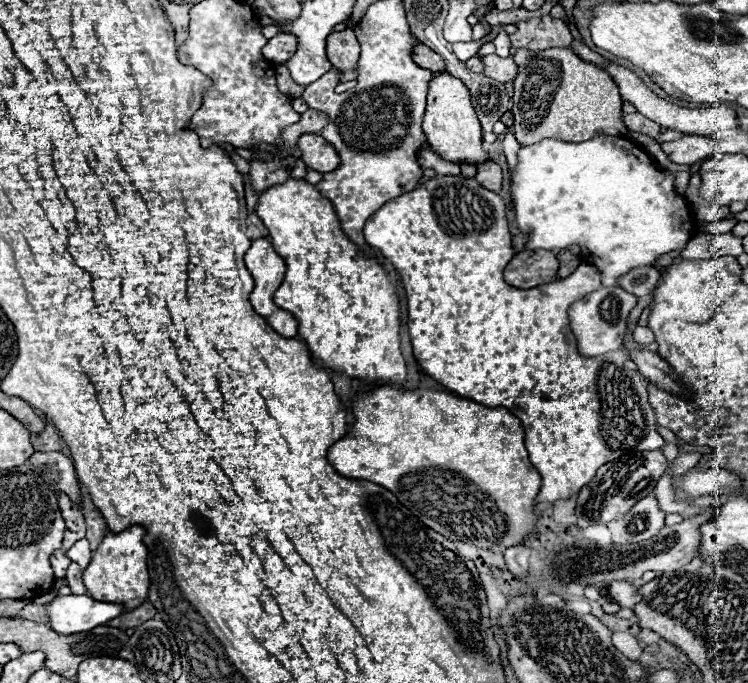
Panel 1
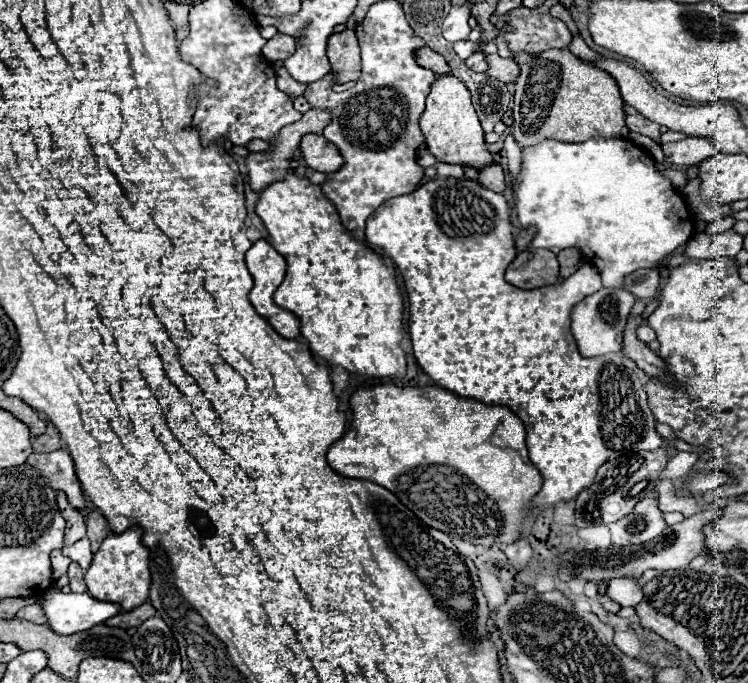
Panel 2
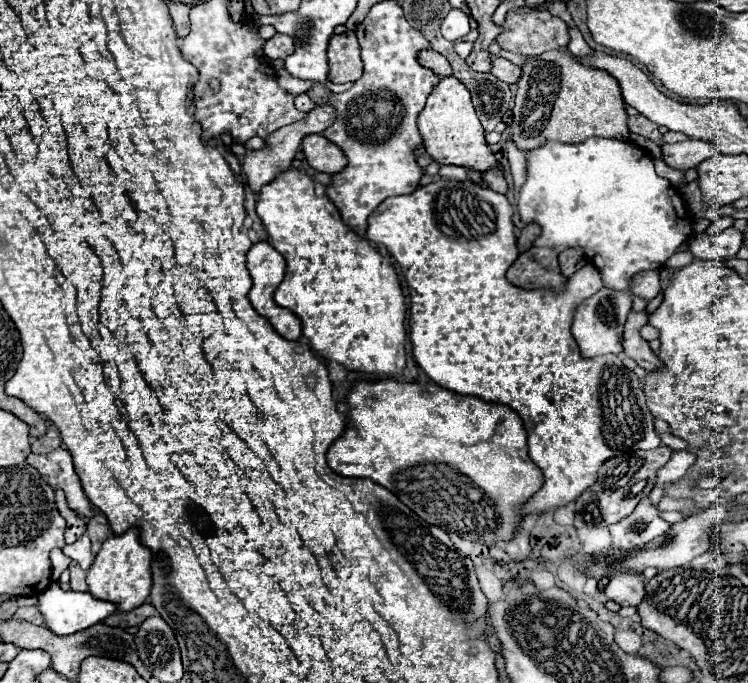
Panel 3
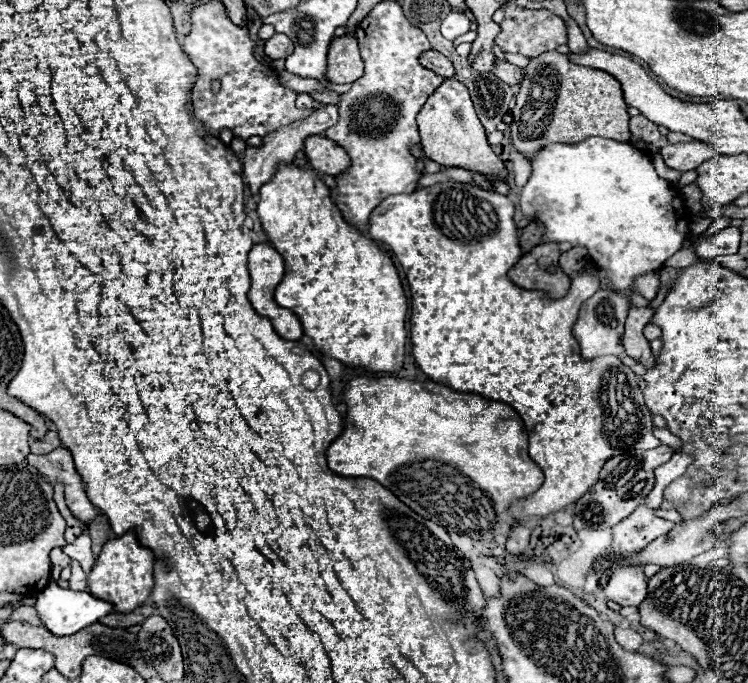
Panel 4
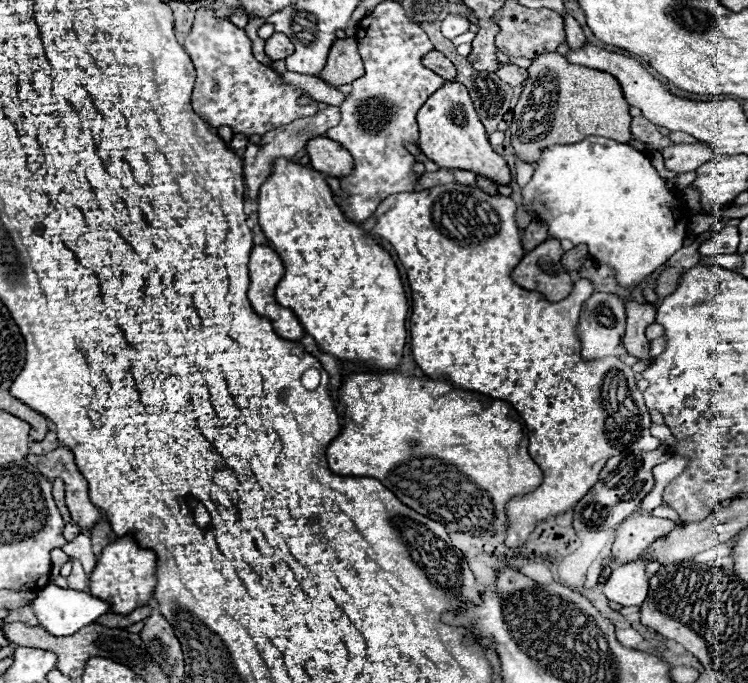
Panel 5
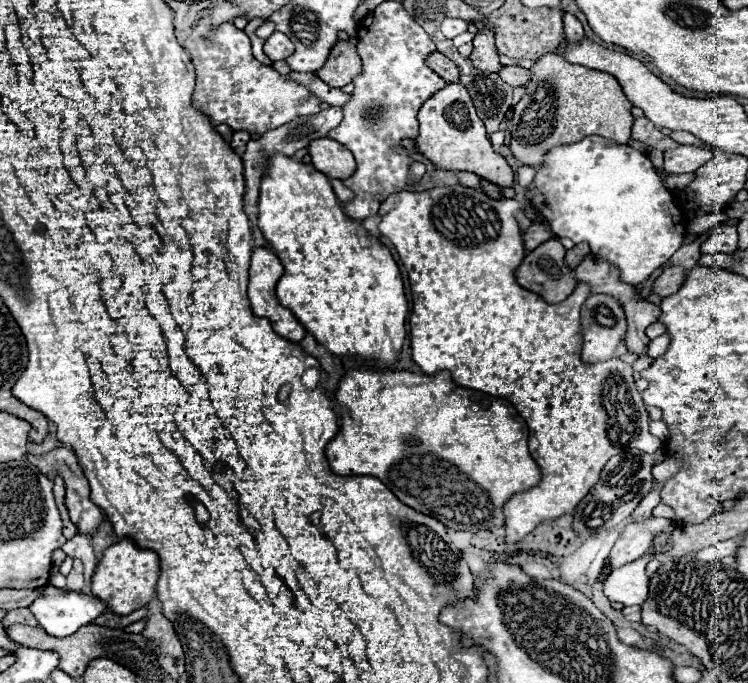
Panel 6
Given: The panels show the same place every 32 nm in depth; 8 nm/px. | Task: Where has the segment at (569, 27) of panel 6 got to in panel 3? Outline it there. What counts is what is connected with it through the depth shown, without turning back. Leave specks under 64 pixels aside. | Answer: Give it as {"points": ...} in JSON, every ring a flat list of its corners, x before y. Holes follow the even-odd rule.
{"points":[[570,28,570,42,568,42,568,50,574,56,588,56,592,54,592,48,586,44,586,40,582,38,578,28]]}

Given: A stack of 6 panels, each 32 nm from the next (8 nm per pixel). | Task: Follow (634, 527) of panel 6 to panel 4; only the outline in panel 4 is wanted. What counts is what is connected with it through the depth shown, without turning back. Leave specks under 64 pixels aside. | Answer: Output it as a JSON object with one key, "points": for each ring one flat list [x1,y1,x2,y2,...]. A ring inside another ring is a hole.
{"points":[[642,504,628,518,624,518,622,522,618,522,612,528,612,534,614,534,612,550,622,560,632,558,636,552,644,550,644,546,648,546,648,542,656,540,660,534,668,534,668,530,672,530,672,526,674,526,674,522,654,516,654,510,650,510]]}

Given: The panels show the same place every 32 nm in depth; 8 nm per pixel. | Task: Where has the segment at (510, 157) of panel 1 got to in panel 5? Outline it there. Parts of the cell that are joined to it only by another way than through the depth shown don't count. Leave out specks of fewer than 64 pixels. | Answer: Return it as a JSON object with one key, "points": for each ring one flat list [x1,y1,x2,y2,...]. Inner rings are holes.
{"points":[[516,158,516,182,518,182,518,186,526,186,530,182,532,174,534,174,534,166,524,164,522,160]]}

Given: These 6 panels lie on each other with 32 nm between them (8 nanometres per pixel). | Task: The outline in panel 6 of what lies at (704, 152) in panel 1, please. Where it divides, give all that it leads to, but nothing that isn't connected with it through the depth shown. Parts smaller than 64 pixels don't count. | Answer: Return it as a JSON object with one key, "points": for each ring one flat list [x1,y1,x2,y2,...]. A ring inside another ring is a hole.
{"points":[[678,146,674,150,664,152,664,170,670,174,686,174,696,172,704,162,714,156,708,148,698,146]]}

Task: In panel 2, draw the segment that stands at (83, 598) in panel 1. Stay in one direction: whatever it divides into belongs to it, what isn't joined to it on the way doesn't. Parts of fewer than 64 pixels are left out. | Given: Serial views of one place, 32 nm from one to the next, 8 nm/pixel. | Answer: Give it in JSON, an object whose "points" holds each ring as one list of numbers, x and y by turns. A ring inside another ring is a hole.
{"points":[[60,588,46,590,40,604,46,614,48,626,60,636,90,630,92,626,102,624,120,612,120,606,112,602,96,600,86,592,64,594]]}

